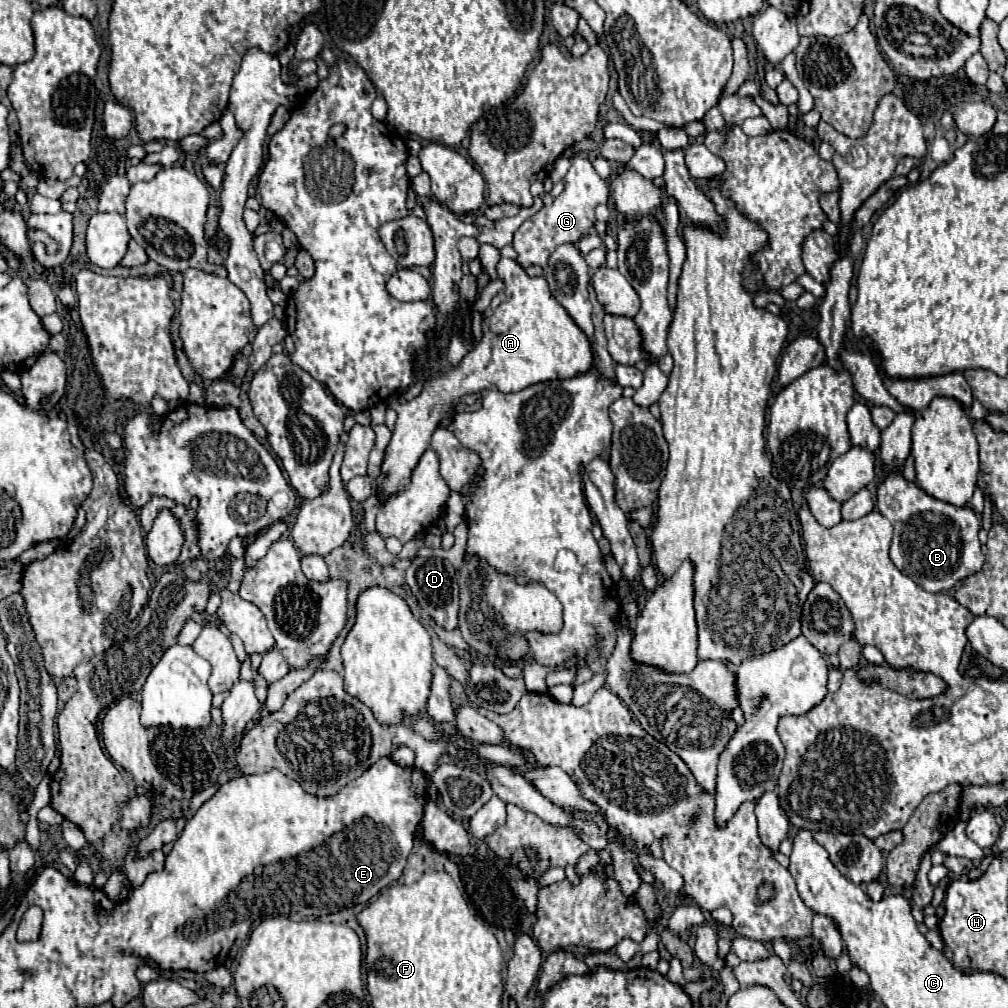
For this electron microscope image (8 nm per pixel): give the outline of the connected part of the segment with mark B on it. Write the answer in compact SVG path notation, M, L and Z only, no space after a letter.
M891 473L881 483L881 495L877 489L877 511L885 515L893 525L893 541L891 541L891 561L905 575L915 575L913 579L921 589L929 593L947 593L965 577L977 573L985 561L981 553L981 545L977 539L979 519L971 507L955 507L951 503L943 503L927 493L923 493L915 483L907 483L901 473Z

